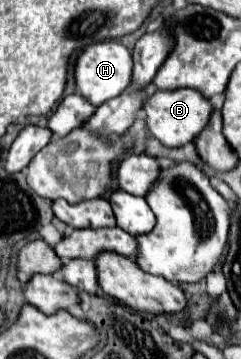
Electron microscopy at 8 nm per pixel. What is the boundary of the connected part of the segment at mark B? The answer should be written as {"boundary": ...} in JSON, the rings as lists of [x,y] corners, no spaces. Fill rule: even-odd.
{"boundary":[[[177,88],[177,90],[155,90],[143,104],[143,110],[147,114],[147,130],[151,136],[155,136],[161,144],[177,148],[191,142],[209,122],[211,116],[211,102],[201,96],[197,90],[191,88]]]}

